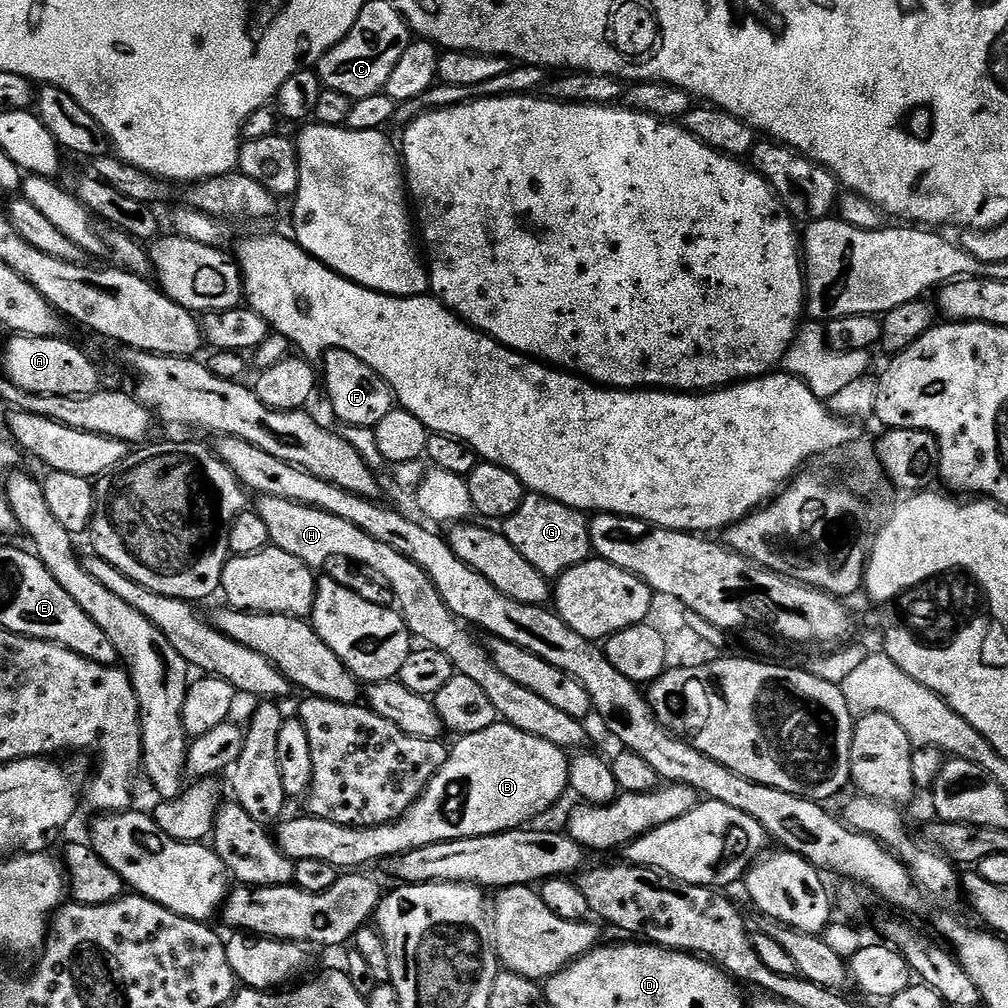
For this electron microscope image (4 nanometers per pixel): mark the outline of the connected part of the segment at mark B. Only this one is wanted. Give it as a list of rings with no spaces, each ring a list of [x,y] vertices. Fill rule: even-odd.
[[[503,722],[492,724],[486,730],[478,730],[469,736],[460,736],[457,741],[456,745],[451,745],[446,762],[440,767],[438,774],[434,774],[412,809],[399,820],[373,828],[354,828],[350,824],[339,824],[301,814],[293,820],[285,819],[276,829],[281,828],[277,831],[275,829],[274,839],[277,846],[294,861],[319,858],[321,862],[330,862],[330,866],[341,870],[360,870],[365,867],[363,864],[372,864],[375,860],[384,862],[422,846],[523,829],[527,820],[532,820],[535,816],[542,815],[547,808],[554,807],[563,798],[564,792],[569,791],[570,756],[565,749],[554,746],[554,742],[534,738],[534,734],[526,734]]]

